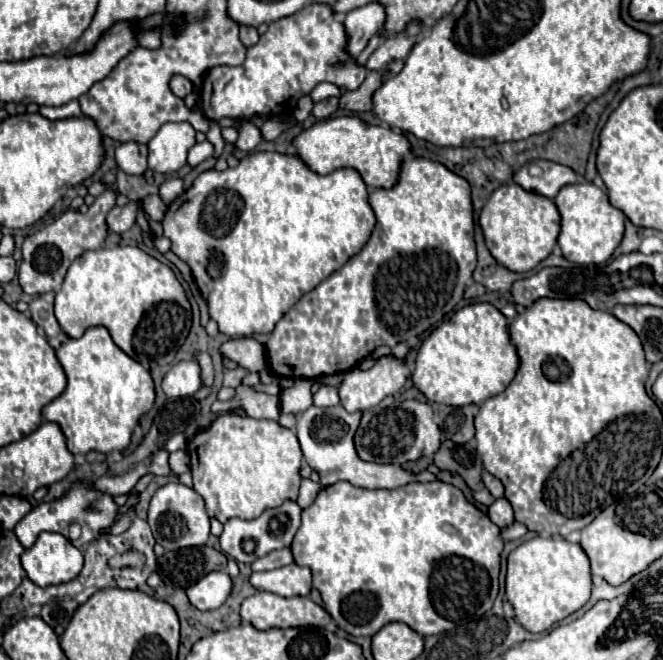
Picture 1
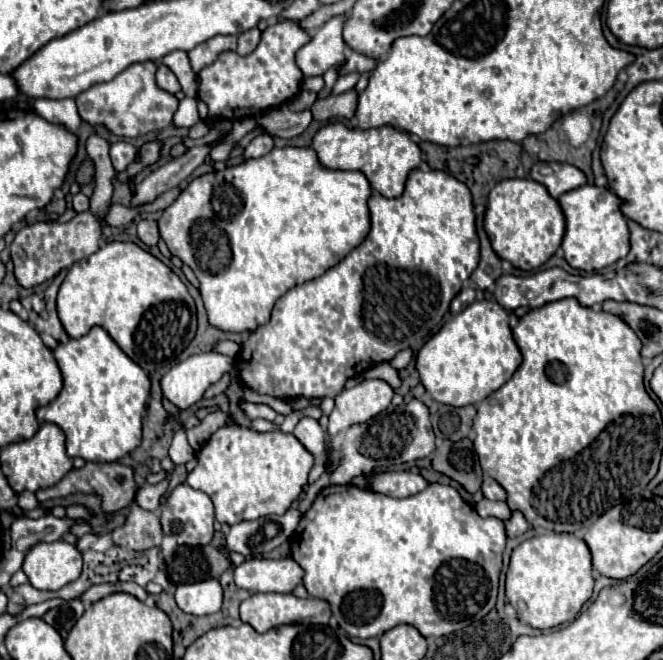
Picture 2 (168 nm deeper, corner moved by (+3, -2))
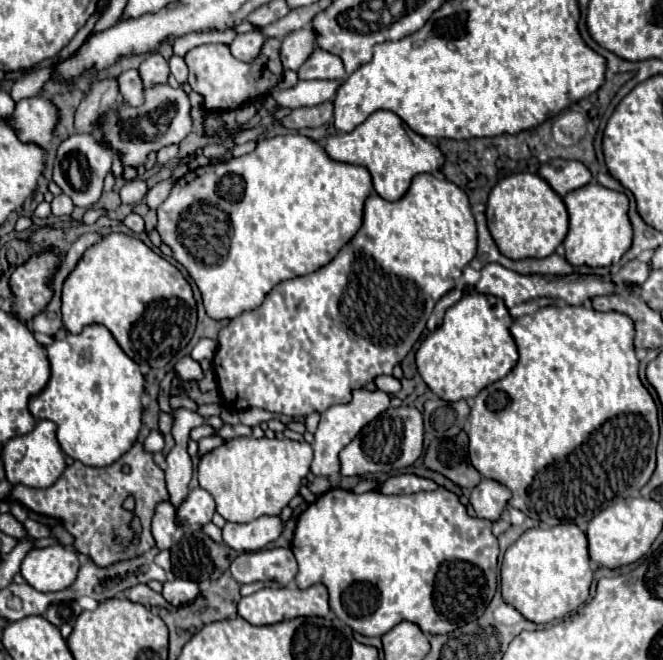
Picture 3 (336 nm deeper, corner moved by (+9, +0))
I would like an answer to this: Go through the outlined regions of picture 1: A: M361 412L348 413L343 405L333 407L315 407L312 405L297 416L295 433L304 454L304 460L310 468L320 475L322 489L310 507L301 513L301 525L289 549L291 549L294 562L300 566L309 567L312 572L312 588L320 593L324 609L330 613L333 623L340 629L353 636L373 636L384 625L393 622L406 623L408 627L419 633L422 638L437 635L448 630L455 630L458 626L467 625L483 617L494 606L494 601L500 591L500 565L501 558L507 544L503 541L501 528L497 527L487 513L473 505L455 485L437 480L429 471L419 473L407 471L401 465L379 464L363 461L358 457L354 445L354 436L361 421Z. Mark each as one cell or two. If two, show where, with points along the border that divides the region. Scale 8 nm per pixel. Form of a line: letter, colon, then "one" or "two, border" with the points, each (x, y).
A: two, border (436, 480), (412, 481), (395, 488), (364, 488), (347, 480), (340, 480), (323, 487)

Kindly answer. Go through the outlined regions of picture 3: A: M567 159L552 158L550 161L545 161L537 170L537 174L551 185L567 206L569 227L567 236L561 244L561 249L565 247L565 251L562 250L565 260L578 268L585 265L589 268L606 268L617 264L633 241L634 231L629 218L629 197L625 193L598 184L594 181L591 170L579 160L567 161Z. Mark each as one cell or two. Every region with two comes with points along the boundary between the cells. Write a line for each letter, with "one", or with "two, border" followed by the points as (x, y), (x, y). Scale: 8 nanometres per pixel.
A: two, border (593, 181), (571, 190), (563, 198)

